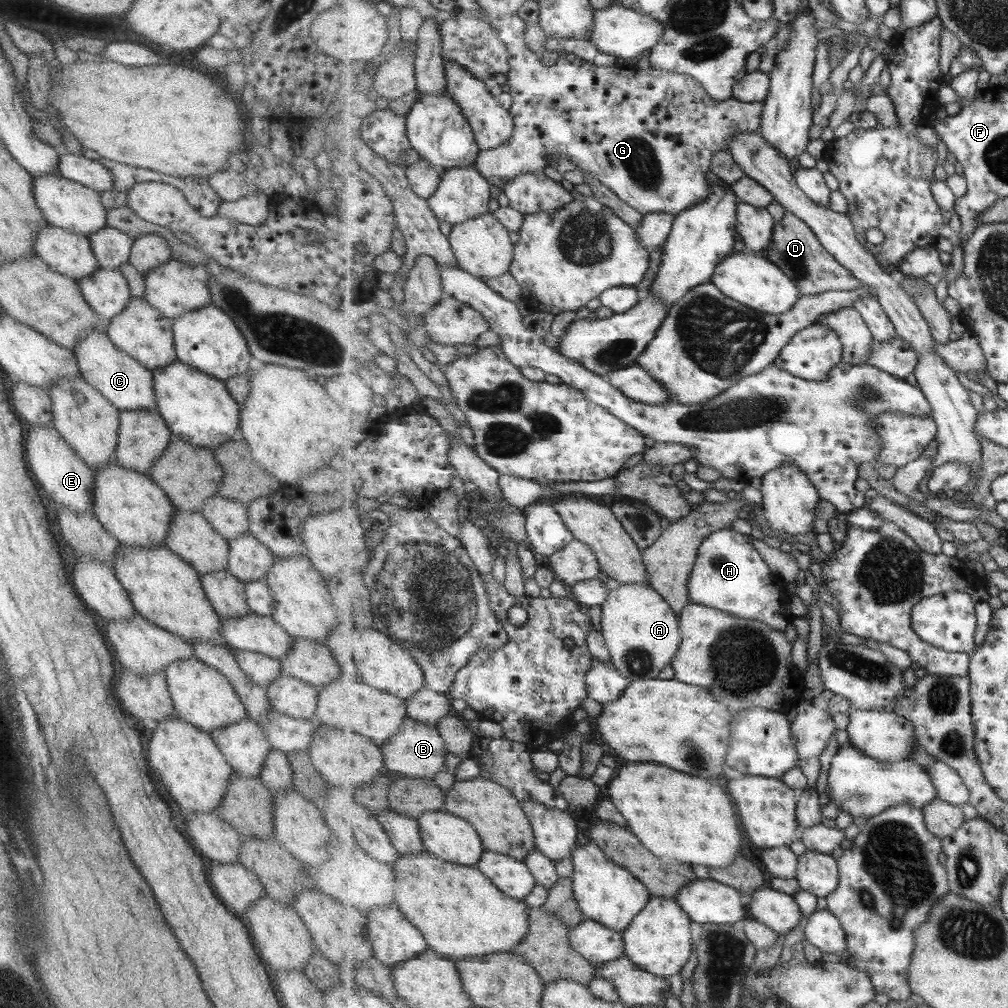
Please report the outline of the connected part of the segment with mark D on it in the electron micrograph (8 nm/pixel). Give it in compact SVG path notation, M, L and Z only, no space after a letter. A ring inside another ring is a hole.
M785 210L782 219L776 222L773 244L762 252L762 256L778 264L798 284L802 295L816 295L827 291L847 292L864 284L821 244L817 234L804 220L789 210Z

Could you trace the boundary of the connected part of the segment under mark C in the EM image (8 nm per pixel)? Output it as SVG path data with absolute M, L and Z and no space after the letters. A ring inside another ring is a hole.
M89 332L85 338L77 340L72 351L77 361L80 376L95 390L99 391L115 408L119 410L151 410L155 406L153 377L137 360L119 350L103 332Z

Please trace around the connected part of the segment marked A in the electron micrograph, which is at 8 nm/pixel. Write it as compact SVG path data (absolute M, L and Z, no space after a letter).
M637 582L615 584L601 609L601 630L618 672L631 682L660 678L681 646L679 615L649 584Z

